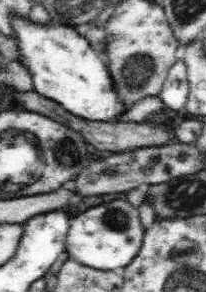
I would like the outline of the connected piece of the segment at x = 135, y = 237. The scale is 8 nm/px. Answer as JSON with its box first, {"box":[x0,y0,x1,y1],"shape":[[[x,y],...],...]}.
{"box":[66,199,144,272],"shape":[[[127,199],[97,205],[73,217],[66,240],[67,255],[83,266],[101,271],[120,272],[137,257],[144,239],[144,227],[139,219],[139,210]]]}

